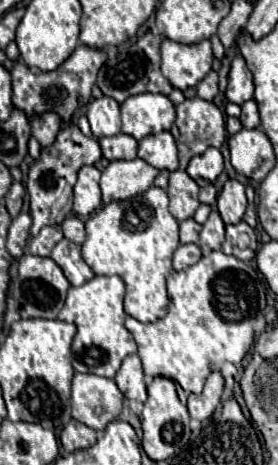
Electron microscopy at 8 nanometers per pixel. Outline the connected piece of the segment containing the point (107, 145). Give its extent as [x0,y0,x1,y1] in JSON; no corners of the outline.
[98,134,136,160]

